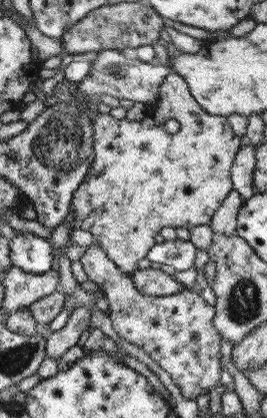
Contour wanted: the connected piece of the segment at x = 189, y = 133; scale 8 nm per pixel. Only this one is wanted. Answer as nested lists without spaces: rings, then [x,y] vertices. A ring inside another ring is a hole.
[[[170,72],[169,76],[163,80],[163,84],[159,88],[157,100],[158,104],[156,105],[155,112],[153,112],[153,116],[147,116],[141,121],[129,121],[127,118],[119,120],[118,118],[113,118],[111,115],[102,113],[95,116],[95,122],[93,122],[94,161],[88,172],[88,177],[75,191],[72,205],[70,206],[70,211],[74,212],[75,216],[75,229],[91,232],[97,238],[100,247],[106,252],[106,255],[125,274],[130,274],[137,269],[137,261],[148,255],[149,249],[155,244],[155,235],[162,228],[184,228],[191,231],[195,226],[209,225],[215,211],[222,205],[222,202],[227,198],[231,190],[234,189],[231,180],[231,167],[233,166],[238,150],[241,148],[239,145],[241,137],[234,133],[228,117],[215,116],[214,114],[205,112],[193,96],[191,96],[185,80],[173,72]],[[169,118],[175,118],[177,122],[180,122],[180,129],[175,134],[169,133],[165,129],[165,122]]]

